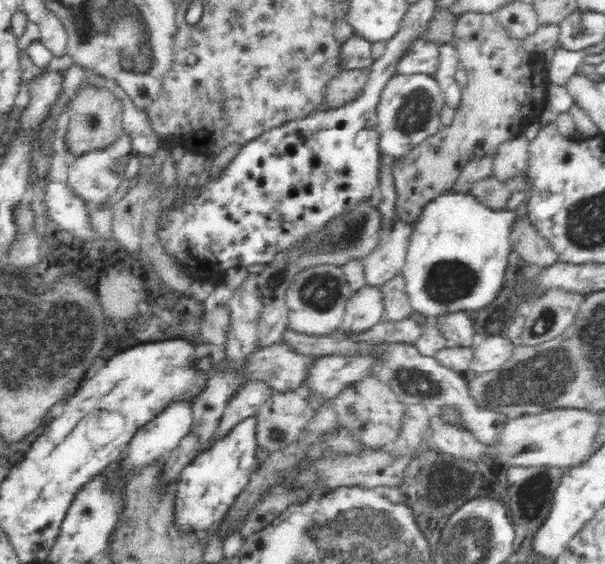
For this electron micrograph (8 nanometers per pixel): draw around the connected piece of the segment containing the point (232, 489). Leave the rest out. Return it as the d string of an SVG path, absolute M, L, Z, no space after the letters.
M256 415L246 417L181 470L176 485L176 519L182 531L209 530L216 526L245 489L256 465L256 425Z

